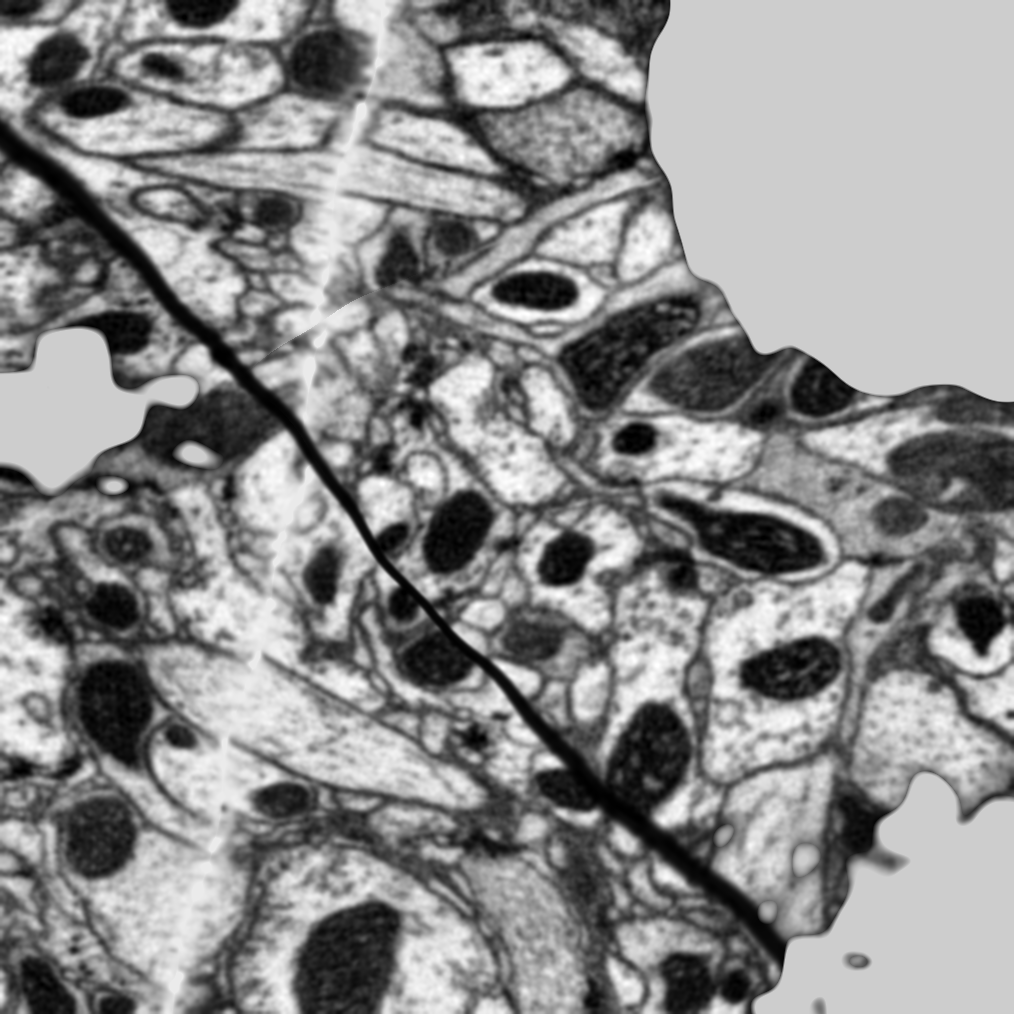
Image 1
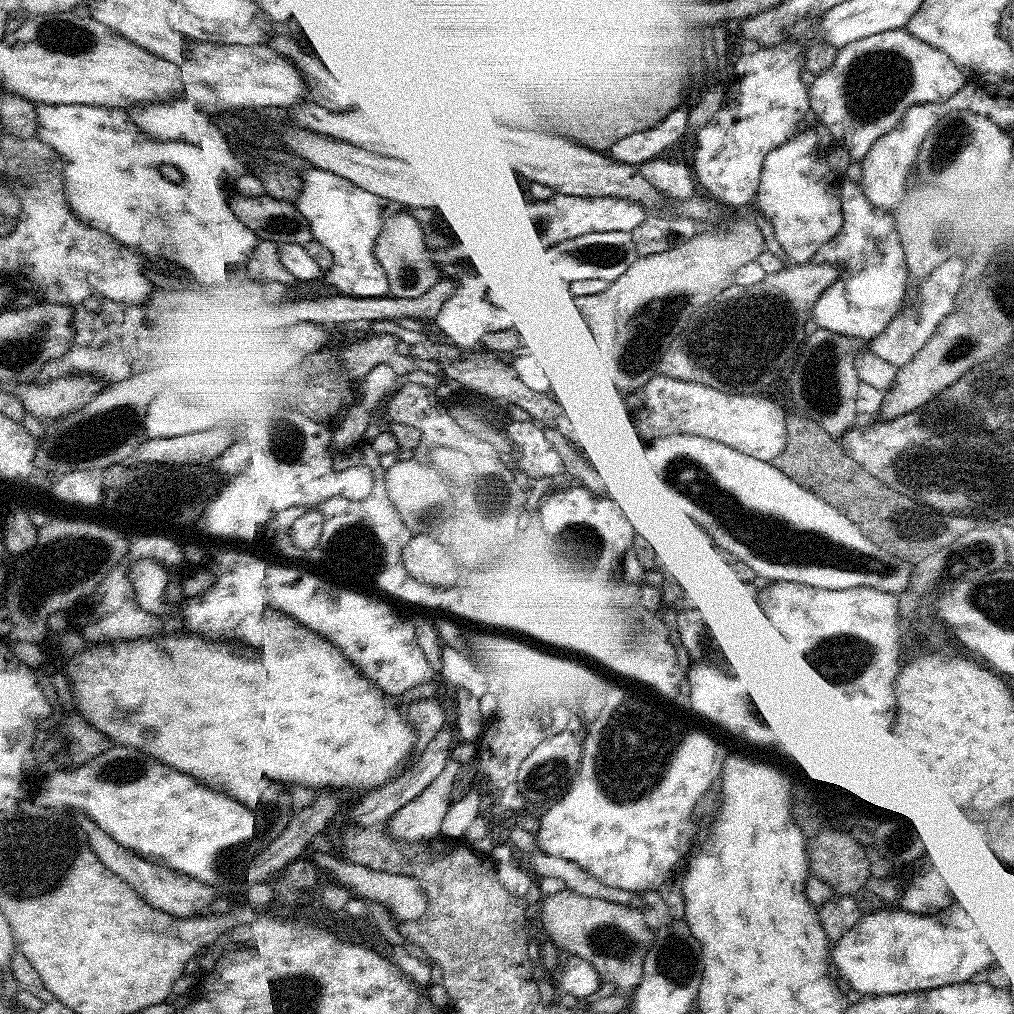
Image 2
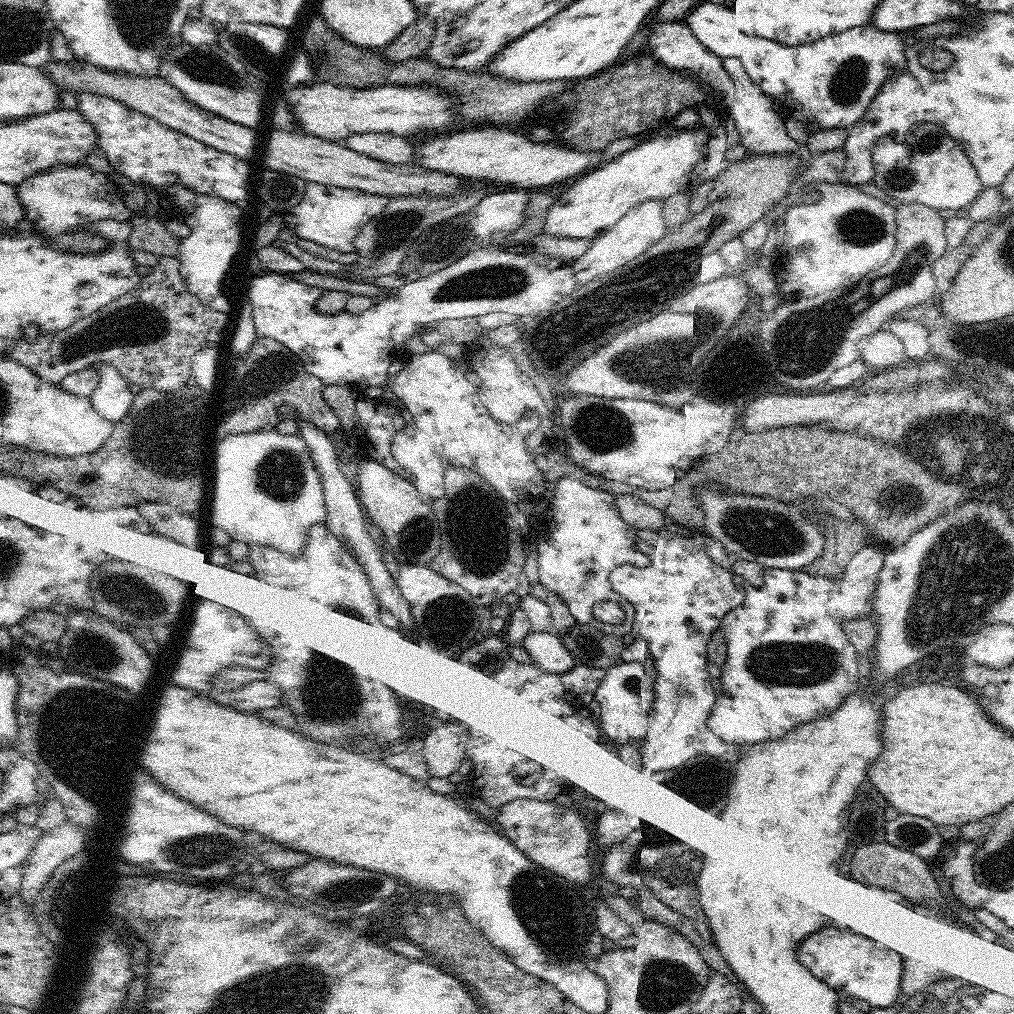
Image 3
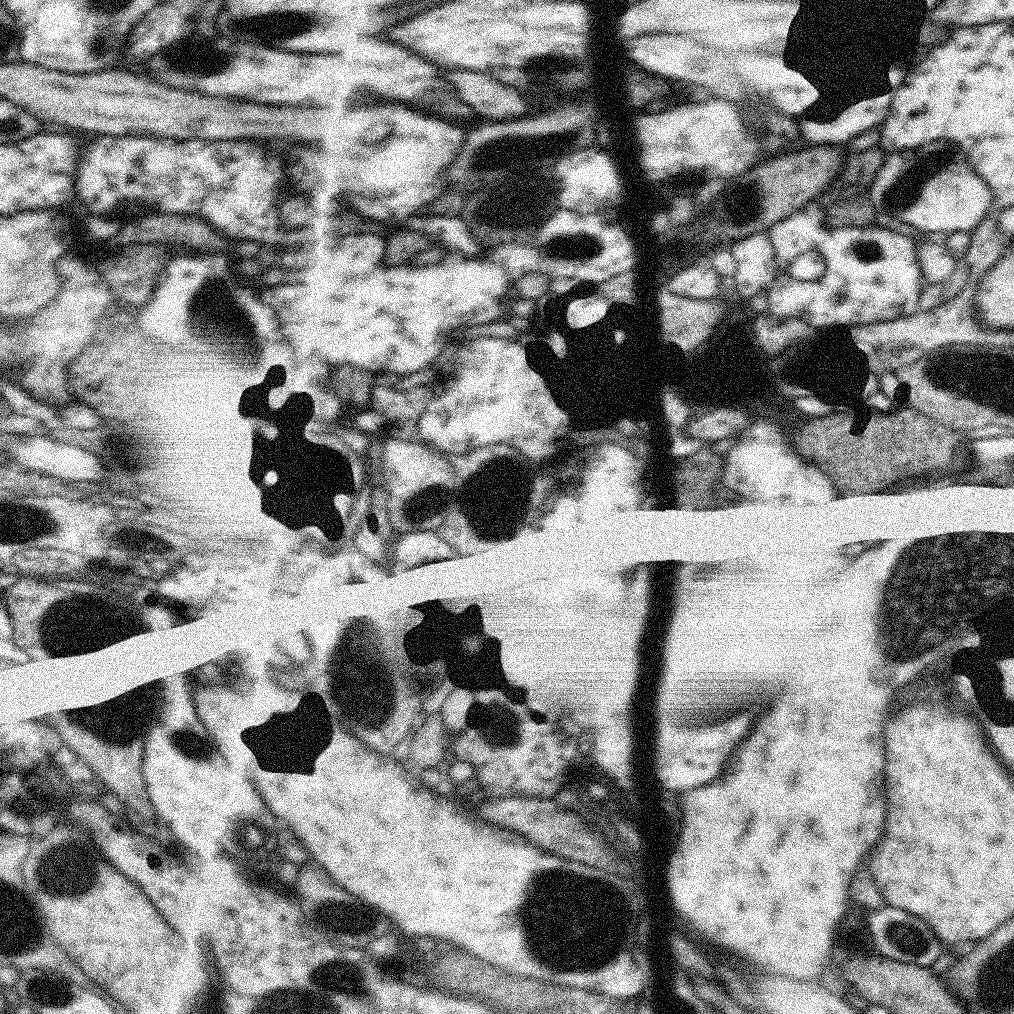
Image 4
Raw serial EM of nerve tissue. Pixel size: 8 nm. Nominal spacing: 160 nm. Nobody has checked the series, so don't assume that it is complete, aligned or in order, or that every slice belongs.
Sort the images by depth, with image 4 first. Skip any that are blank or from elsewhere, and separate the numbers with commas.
4, 3, 1, 2

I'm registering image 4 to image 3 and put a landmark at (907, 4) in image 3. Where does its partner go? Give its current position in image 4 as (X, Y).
(935, 10)

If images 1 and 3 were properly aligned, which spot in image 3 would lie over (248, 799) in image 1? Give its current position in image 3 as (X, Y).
(157, 850)

